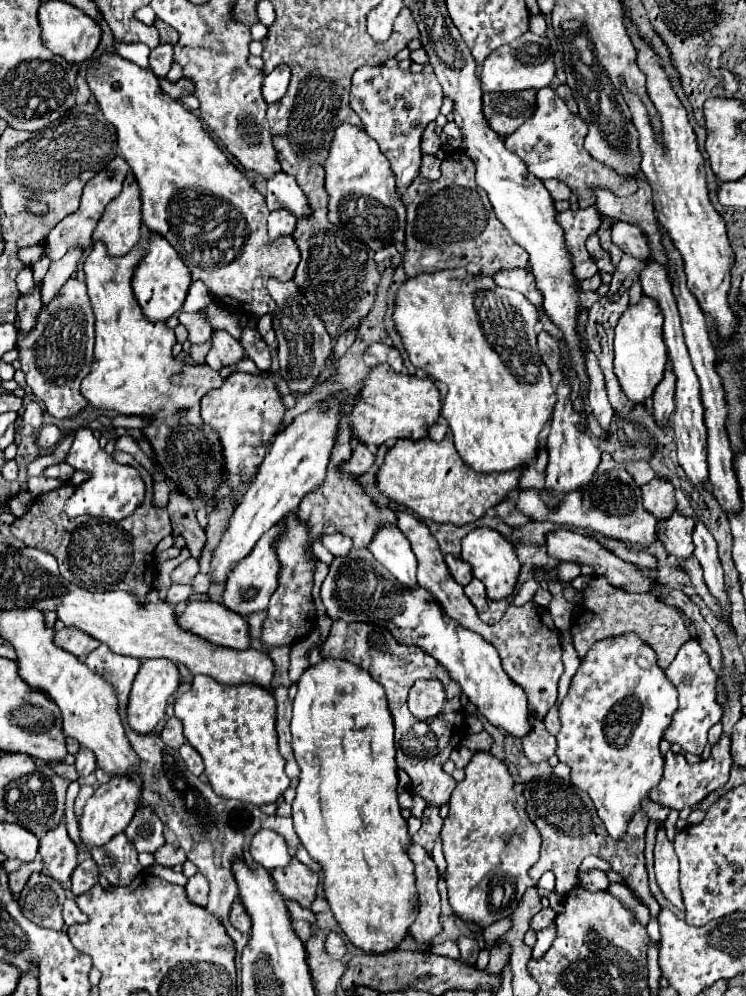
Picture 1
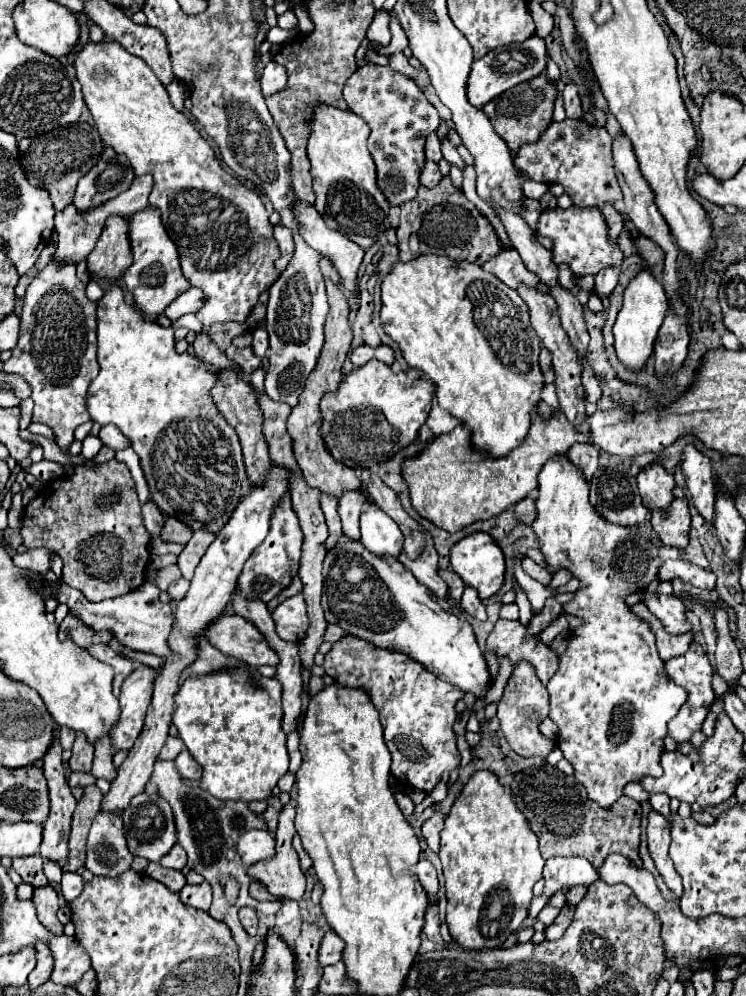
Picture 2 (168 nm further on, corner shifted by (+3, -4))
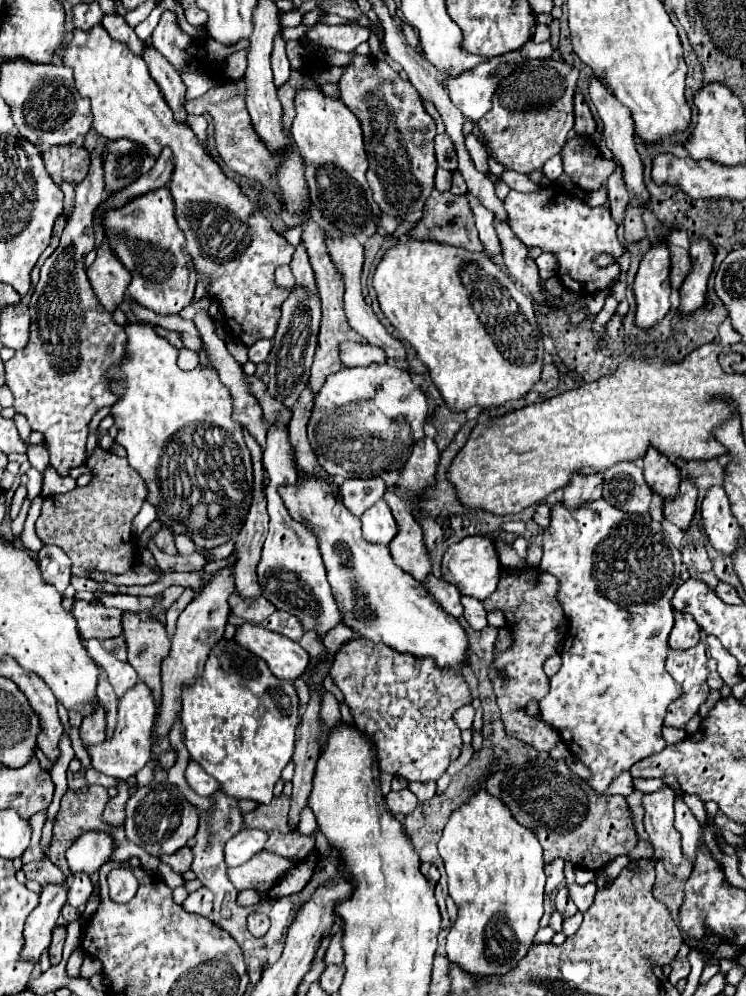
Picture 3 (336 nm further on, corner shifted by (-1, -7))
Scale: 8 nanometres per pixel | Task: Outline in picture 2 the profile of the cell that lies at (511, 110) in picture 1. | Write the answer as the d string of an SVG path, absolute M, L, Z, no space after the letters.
M542 74L528 82L520 82L520 86L514 86L512 90L494 98L482 110L490 118L496 134L508 144L512 154L516 154L522 144L536 142L536 138L540 138L540 134L546 130L548 122L552 122L556 96L558 96L558 86L546 74Z

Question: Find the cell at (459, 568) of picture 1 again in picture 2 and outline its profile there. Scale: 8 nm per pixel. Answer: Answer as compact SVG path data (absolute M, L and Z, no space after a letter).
M440 570L438 574L440 574L440 578L448 584L448 598L458 604L460 598L462 598L462 592L464 592L464 582L462 582L462 580L458 578L458 574L454 574L452 570Z

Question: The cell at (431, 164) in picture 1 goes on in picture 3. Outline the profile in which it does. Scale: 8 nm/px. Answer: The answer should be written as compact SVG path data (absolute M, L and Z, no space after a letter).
M438 169L436 171L436 189L438 191L448 191L452 183L452 173L446 169Z

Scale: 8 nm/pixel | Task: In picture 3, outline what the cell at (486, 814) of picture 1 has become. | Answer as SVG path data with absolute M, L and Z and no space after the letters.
M486 789L476 791L466 803L452 811L440 843L440 857L444 859L448 873L448 893L458 907L458 919L446 937L446 953L452 963L458 963L472 975L496 975L506 973L524 957L538 931L538 921L544 913L544 857L538 837L524 825L520 825L510 809L492 797Z

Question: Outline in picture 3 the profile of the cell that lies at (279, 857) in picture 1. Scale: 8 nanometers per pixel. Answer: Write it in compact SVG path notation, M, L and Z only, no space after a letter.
M242 829L240 833L236 833L236 837L228 841L224 849L228 865L230 867L244 865L244 861L250 861L256 853L264 849L266 841L268 841L268 833L260 829Z

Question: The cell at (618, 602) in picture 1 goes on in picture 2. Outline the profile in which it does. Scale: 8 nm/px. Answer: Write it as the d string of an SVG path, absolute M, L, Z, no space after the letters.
M636 604L636 606L632 606L632 610L650 624L652 632L656 634L658 654L660 654L662 660L668 660L668 658L684 654L688 650L688 644L694 640L694 636L690 632L688 634L680 634L680 636L672 636L672 634L664 632L664 626L660 624L660 620L644 604Z

